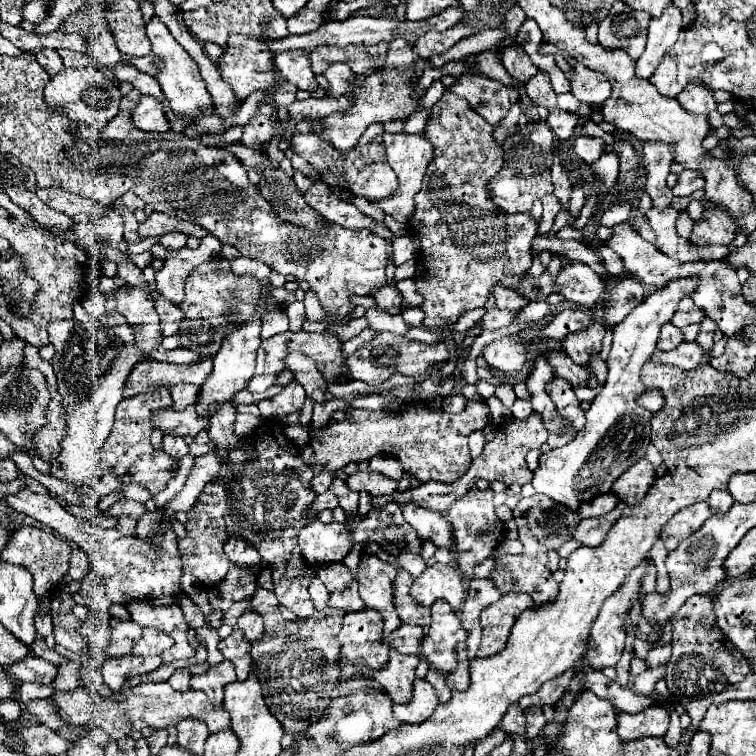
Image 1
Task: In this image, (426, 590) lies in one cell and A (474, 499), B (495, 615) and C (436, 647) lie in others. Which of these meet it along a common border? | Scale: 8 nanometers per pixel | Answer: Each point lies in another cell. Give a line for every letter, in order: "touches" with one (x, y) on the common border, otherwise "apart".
A: touches (459, 572)
B: apart
C: touches (446, 603)

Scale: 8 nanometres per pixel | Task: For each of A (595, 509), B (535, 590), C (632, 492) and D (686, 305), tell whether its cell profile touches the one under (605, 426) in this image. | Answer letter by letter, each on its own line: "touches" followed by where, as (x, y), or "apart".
A: touches (592, 498)
B: touches (556, 503)
C: touches (624, 471)
D: touches (676, 306)

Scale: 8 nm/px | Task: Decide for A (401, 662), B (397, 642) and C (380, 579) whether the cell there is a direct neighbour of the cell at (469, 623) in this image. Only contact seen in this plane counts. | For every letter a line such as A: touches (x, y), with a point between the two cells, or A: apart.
A: apart
B: apart
C: apart

